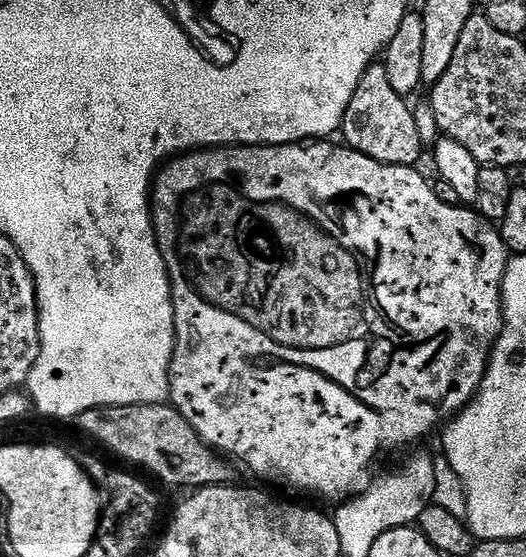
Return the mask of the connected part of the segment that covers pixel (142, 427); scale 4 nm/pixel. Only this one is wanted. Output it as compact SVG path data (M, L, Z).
M173 405L101 406L78 415L76 425L124 461L143 466L148 473L155 474L170 486L201 488L226 484L233 479L230 477L235 467L199 440L192 424L188 424Z

